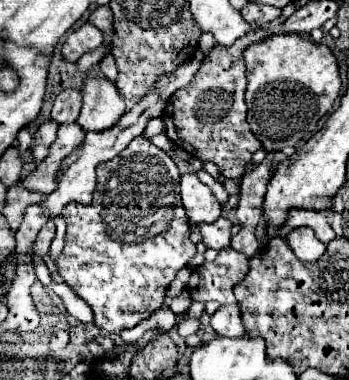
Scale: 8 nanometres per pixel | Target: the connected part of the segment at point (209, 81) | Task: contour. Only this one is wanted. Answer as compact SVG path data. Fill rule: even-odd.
M253 27L251 33L237 39L231 47L215 45L211 55L201 63L195 79L179 89L167 101L163 111L165 133L177 147L185 149L189 155L197 157L199 161L211 161L219 167L219 173L227 179L237 179L245 173L247 163L251 161L253 153L261 149L259 139L249 129L247 123L247 107L245 107L245 63L243 51L249 43L265 39L269 29Z

